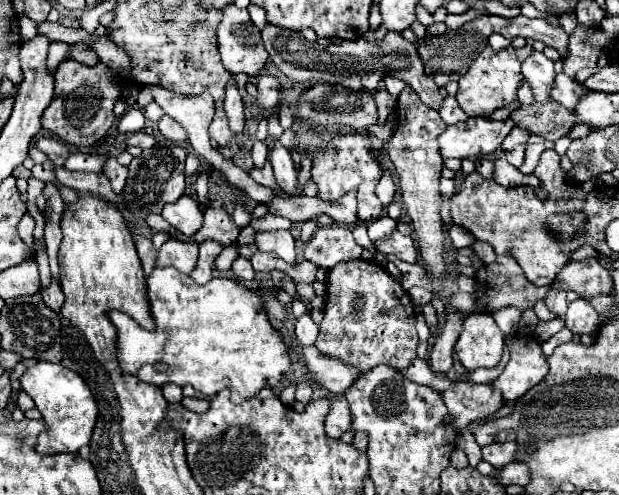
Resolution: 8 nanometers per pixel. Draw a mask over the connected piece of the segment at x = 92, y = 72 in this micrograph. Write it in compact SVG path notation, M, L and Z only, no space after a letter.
M73 59L63 61L55 71L55 95L49 107L43 111L41 123L49 133L61 137L67 143L73 143L77 147L95 145L99 139L105 137L107 129L111 127L115 119L113 105L121 97L121 93L123 89L115 73L105 67L105 63L89 67Z

